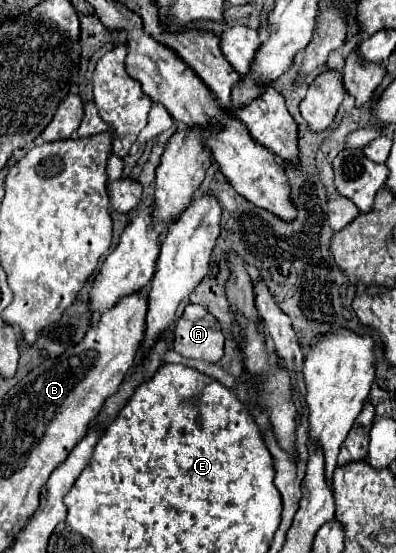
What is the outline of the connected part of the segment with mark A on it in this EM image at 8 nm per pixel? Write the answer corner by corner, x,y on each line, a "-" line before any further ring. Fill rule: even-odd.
185,305
183,315
175,323
173,349
187,359
203,359
207,363
217,363
223,357
223,333
217,319
201,305

